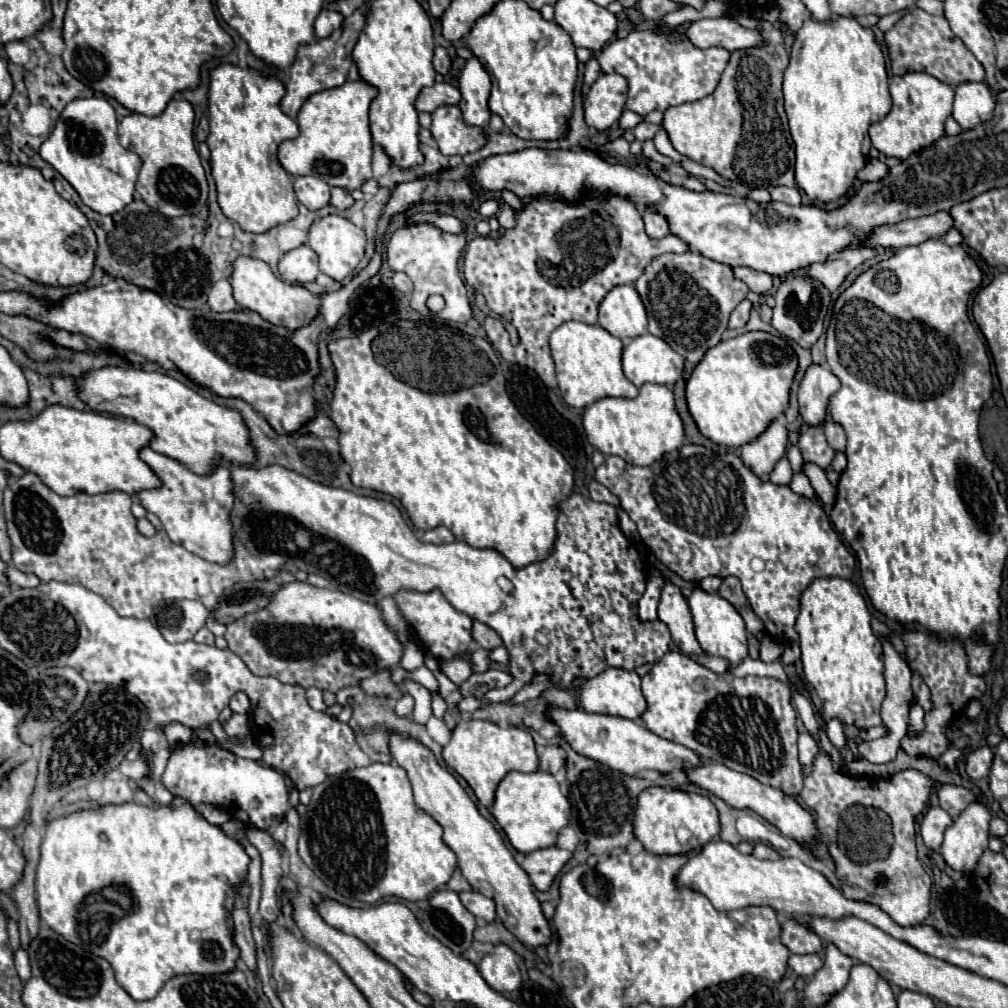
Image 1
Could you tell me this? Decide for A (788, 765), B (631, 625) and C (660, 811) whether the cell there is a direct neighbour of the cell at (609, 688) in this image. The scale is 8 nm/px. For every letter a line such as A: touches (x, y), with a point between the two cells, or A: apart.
A: touches (644, 699)
B: touches (600, 672)
C: apart

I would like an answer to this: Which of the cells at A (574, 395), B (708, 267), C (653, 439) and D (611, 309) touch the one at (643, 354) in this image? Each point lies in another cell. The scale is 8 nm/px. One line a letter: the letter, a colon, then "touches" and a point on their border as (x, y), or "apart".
A: touches (623, 370)
B: touches (669, 345)
C: touches (655, 383)
D: touches (636, 336)

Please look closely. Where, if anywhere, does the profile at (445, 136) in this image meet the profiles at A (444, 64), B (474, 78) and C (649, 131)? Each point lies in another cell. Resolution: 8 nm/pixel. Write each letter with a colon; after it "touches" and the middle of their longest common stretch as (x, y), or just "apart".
A: apart
B: touches (469, 124)
C: apart

